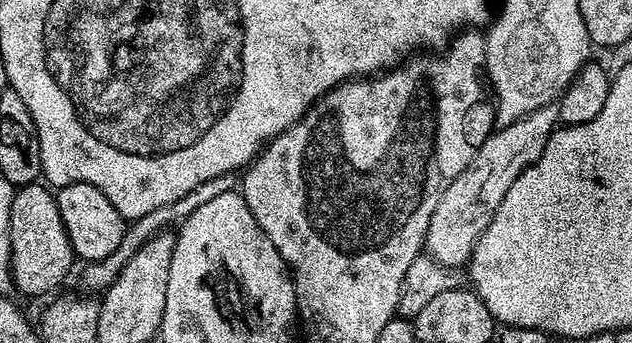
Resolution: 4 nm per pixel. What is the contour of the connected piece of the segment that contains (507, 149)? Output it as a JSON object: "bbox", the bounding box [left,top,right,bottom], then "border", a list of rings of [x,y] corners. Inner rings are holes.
{"bbox":[424,103,560,267],"border":[[[549,103],[520,118],[515,124],[496,129],[477,150],[471,163],[451,182],[440,197],[428,222],[424,249],[441,266],[462,267],[473,254],[474,245],[494,218],[508,188],[532,163],[537,162],[547,140],[556,130],[560,107]]]}

